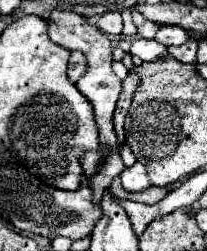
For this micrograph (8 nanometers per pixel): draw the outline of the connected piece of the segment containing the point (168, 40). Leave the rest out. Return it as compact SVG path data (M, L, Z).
M162 26L158 32L156 32L156 42L164 44L164 46L180 46L184 42L190 40L188 36L188 30L180 28L180 26Z

